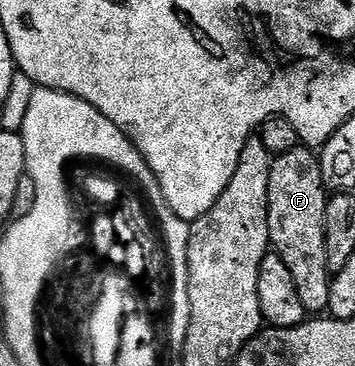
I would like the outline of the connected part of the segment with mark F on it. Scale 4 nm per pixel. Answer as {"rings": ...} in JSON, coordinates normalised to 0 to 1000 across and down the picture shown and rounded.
{"rings":[[[865,402],[786,421],[761,456],[755,653],[828,762],[859,858],[901,861],[930,828],[935,743],[918,719],[918,566],[927,519],[907,500],[899,426]]]}

